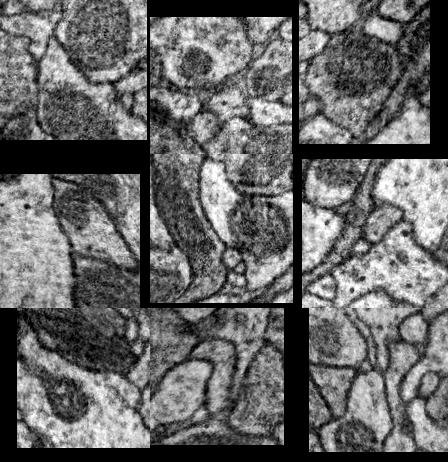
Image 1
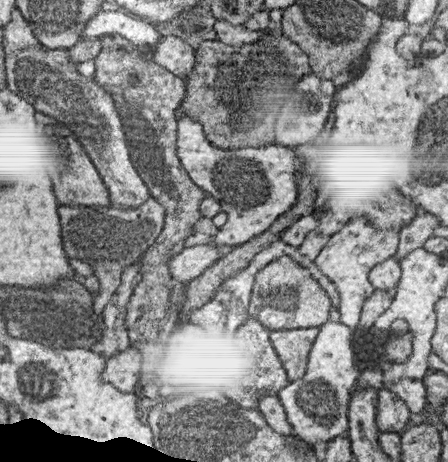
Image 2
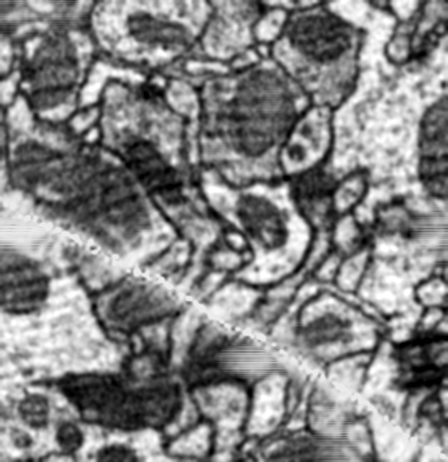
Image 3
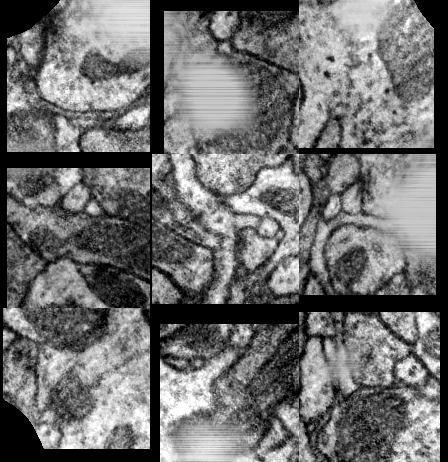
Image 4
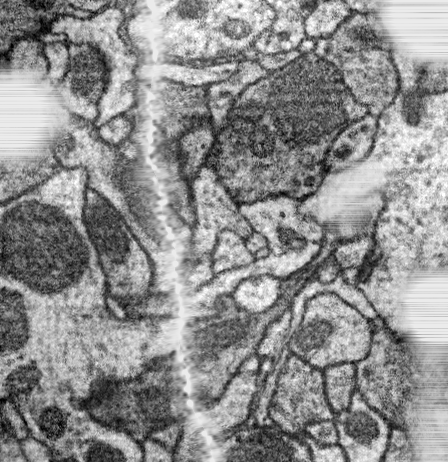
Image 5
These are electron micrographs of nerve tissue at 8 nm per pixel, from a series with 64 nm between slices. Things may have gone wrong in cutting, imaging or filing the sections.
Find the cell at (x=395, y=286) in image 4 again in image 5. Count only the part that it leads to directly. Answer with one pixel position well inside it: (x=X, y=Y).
(x=340, y=381)

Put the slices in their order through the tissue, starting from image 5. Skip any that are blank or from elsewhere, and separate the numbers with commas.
5, 4, 3, 2, 1

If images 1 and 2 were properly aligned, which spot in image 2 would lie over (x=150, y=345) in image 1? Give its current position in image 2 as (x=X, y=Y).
(x=142, y=310)

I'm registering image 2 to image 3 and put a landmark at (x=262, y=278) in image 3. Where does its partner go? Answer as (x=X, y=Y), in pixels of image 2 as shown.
(x=231, y=240)

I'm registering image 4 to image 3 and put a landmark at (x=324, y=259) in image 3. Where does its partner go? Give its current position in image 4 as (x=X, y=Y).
(x=329, y=191)

